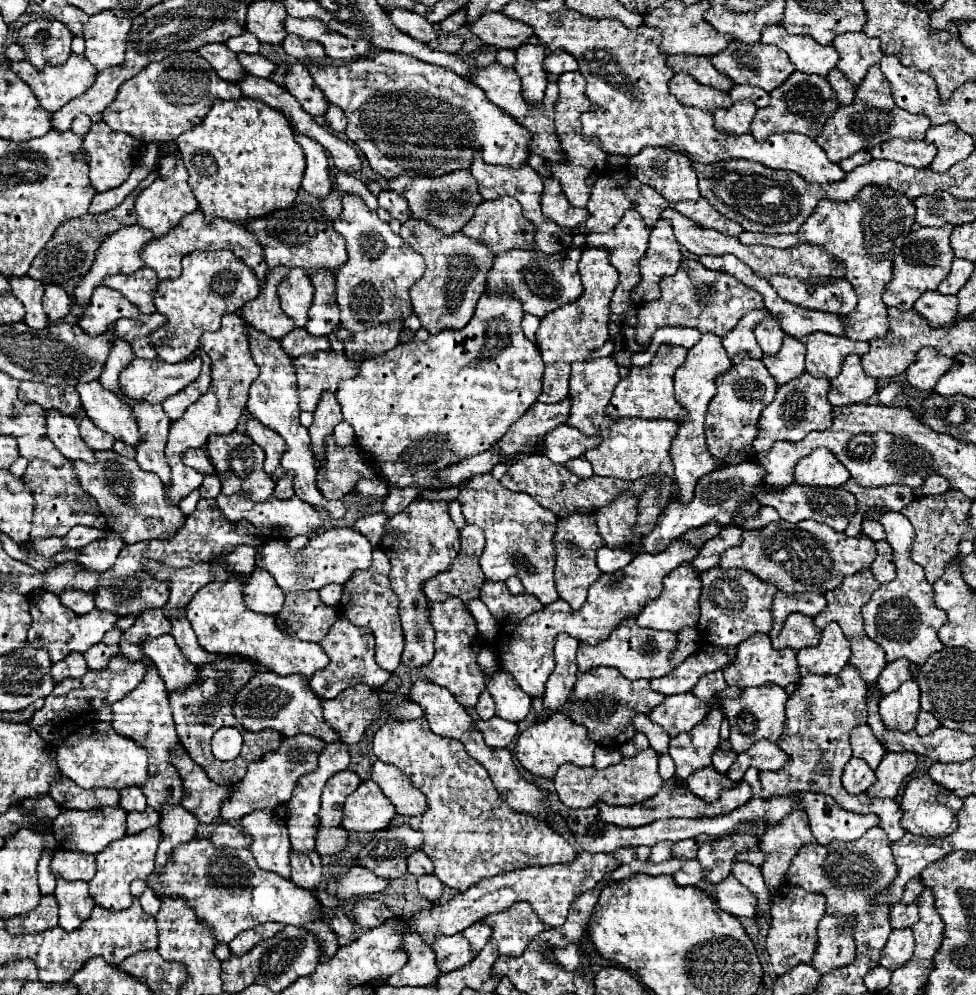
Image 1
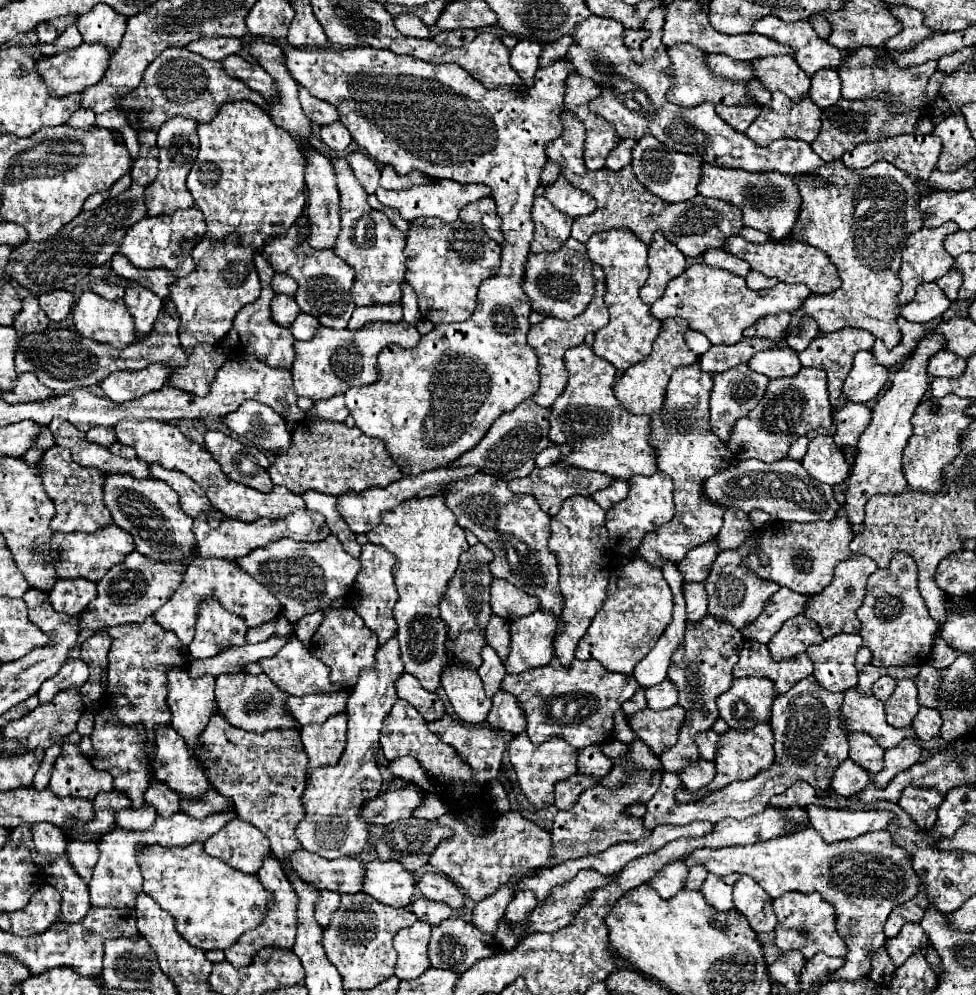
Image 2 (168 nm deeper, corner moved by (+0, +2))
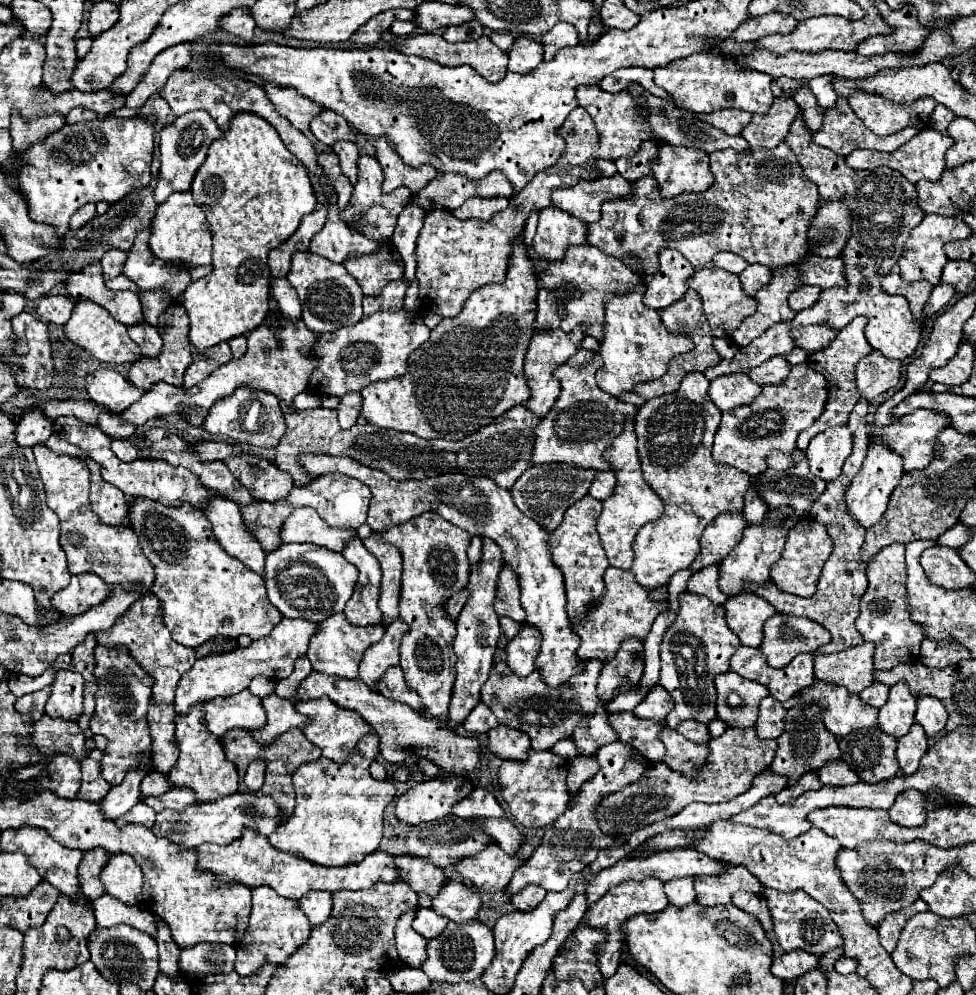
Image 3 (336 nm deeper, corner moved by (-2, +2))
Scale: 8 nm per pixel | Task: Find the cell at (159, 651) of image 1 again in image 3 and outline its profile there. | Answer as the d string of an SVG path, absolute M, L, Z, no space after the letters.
M206 701L190 705L188 713L176 715L176 739L180 745L180 757L174 769L170 771L170 783L174 787L190 787L194 789L200 803L214 801L226 795L232 795L238 789L238 773L236 767L226 759L220 739L208 731L206 717L204 717Z

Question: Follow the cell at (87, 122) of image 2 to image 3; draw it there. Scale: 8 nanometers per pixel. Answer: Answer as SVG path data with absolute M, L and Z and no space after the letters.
M78 107L78 109L72 109L72 111L66 115L66 123L80 123L80 121L86 121L86 119L96 119L96 117L98 117L98 115L96 115L94 111Z

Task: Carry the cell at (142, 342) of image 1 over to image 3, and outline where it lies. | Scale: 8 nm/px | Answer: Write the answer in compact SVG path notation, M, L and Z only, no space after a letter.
M172 303L162 315L159 317L158 331L162 337L163 345L162 351L158 357L152 357L152 359L142 359L138 363L132 363L130 369L128 369L128 379L136 385L136 387L142 387L142 389L150 389L150 385L154 385L154 381L166 381L170 385L182 385L182 377L184 377L184 371L190 367L192 363L192 351L190 351L190 341L186 337L188 333L188 327L190 321L188 321L188 315L186 315L186 309L182 305L176 305Z

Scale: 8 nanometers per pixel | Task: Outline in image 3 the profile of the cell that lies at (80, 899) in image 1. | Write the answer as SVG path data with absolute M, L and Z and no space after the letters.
M20 827L20 829L6 829L2 831L2 849L4 851L22 851L28 859L30 865L34 865L40 873L40 877L48 883L52 883L60 893L68 895L70 901L78 899L78 877L76 877L76 869L78 869L78 861L82 859L82 851L78 849L68 849L64 845L60 845L58 841L54 841L44 829L36 829L36 827Z

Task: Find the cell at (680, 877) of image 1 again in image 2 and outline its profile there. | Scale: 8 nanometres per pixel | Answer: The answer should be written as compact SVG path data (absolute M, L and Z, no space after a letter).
M672 861L672 865L664 865L664 869L656 873L656 877L648 881L648 885L654 887L654 891L662 899L670 899L684 887L686 873L688 873L688 867L682 865L682 861Z

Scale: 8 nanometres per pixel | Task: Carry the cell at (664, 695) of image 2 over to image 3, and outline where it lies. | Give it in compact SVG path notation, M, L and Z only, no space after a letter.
M656 685L648 695L646 699L634 709L634 713L638 717L644 717L644 719L652 719L652 721L662 721L666 719L668 711L672 709L674 701L672 701L672 695L662 687L662 685Z

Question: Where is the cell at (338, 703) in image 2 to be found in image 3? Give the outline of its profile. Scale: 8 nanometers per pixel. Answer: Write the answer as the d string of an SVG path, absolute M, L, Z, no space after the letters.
M268 695L262 699L264 701L264 709L268 715L266 727L260 731L252 731L254 739L258 743L270 743L274 737L278 737L280 733L292 729L292 727L306 727L310 723L310 717L304 717L298 709L296 709L296 701L290 699L282 699L278 695Z

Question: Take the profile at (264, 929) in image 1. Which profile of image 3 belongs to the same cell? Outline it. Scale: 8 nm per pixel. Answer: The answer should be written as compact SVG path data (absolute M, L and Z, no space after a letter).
M262 885L252 891L252 913L250 925L242 943L236 947L234 969L244 977L254 973L264 963L284 963L294 951L298 951L310 937L310 921L298 907L296 899L280 897L274 889Z

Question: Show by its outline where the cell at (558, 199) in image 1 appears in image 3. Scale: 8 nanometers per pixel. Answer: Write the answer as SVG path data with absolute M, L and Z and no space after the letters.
M616 173L596 181L578 181L566 189L554 189L550 199L554 207L578 217L584 223L594 223L600 219L602 201L624 197L628 191L628 181Z

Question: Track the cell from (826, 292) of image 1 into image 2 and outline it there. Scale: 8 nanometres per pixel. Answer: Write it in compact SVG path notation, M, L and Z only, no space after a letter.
M750 271L750 273L746 275L746 283L748 283L748 287L750 287L752 291L762 291L762 289L774 287L778 281L772 279L772 277L766 277L766 275L762 275L762 273Z

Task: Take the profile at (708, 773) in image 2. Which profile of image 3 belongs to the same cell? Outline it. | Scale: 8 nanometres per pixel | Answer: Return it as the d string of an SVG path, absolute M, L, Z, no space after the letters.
M668 727L660 733L660 739L666 745L666 755L662 761L670 769L692 777L706 763L706 757L708 757L706 745L694 745L684 735L680 735L678 731L672 731Z

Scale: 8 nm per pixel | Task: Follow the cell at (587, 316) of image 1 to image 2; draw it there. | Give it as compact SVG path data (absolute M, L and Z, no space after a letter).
M594 265L594 277L596 277L596 293L594 293L592 303L588 305L588 309L582 315L574 317L572 321L548 317L542 323L532 325L528 331L528 345L534 347L534 351L538 355L538 365L540 365L540 389L534 393L532 401L540 407L550 407L566 387L566 381L568 381L568 373L564 369L566 349L580 345L588 333L594 333L596 329L602 329L608 323L608 309L604 305L604 271L598 265Z

